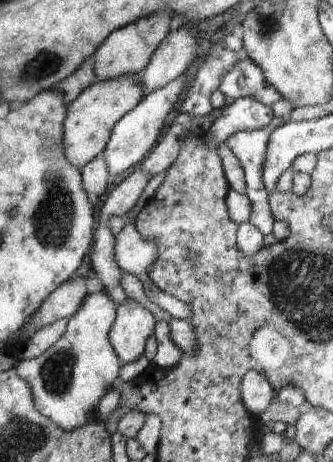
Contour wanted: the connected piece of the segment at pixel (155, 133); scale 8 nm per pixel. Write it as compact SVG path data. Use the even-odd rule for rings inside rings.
M182 75L169 85L151 92L125 117L122 117L117 125L114 125L110 140L102 154L111 180L117 178L124 171L128 171L130 167L134 167L150 154L152 148L155 147L154 143L160 141L166 121L176 112L179 97L184 91L186 83Z

